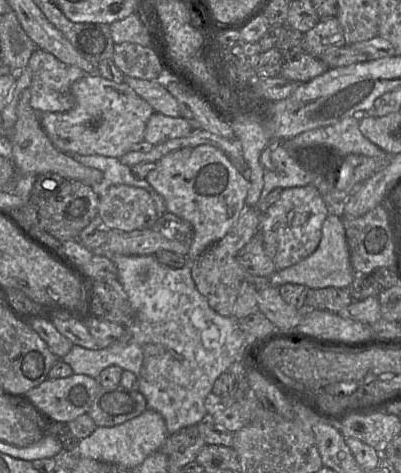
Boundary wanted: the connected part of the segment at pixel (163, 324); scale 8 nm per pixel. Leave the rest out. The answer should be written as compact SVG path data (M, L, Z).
M103 249L91 250L93 255L103 255L117 267L117 279L126 292L135 311L134 321L125 328L124 334L106 348L95 350L73 345L60 360L67 363L74 374L84 374L97 379L101 371L111 365L133 372L139 382L139 391L147 400L147 409L159 412L166 423L168 434L182 428L197 425L209 419L204 406L216 379L236 361L243 361L248 337L234 317L224 317L215 312L207 299L197 290L191 276L190 265L172 268L161 264L154 255L125 256Z

